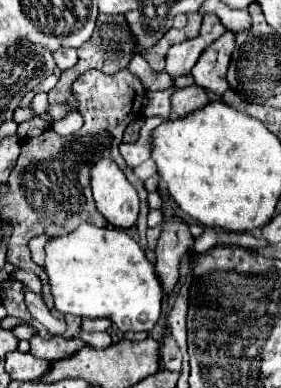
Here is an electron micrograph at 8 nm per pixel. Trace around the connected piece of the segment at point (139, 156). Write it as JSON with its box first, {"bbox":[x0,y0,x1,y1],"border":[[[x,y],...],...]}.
{"bbox":[120,117,164,169],"border":[[[152,117],[152,119],[146,119],[142,129],[140,129],[140,137],[138,141],[134,143],[122,143],[120,145],[120,153],[124,157],[124,161],[128,163],[130,169],[138,167],[140,163],[144,163],[148,157],[150,157],[150,133],[162,123],[164,119],[160,117]]]}

